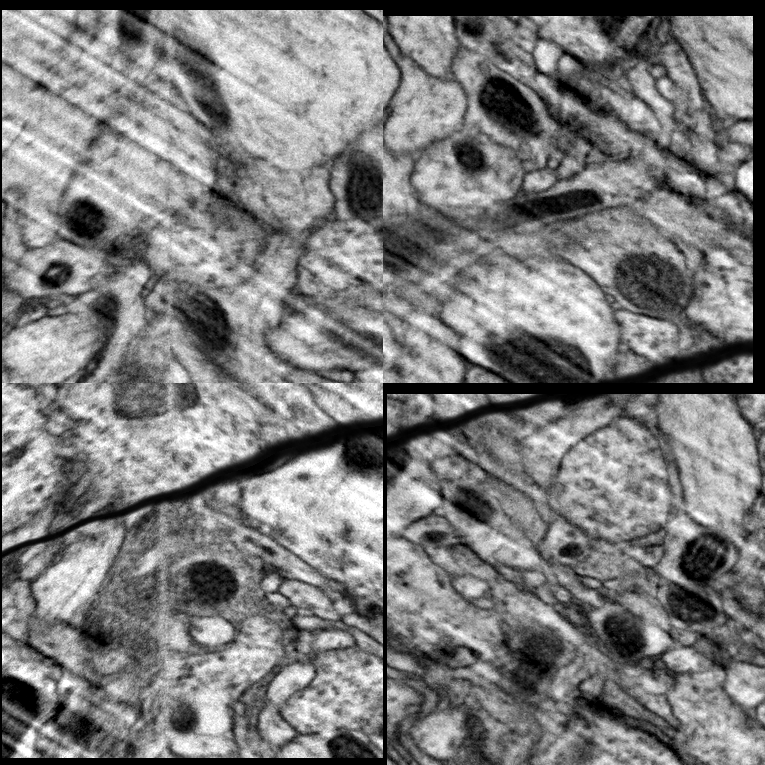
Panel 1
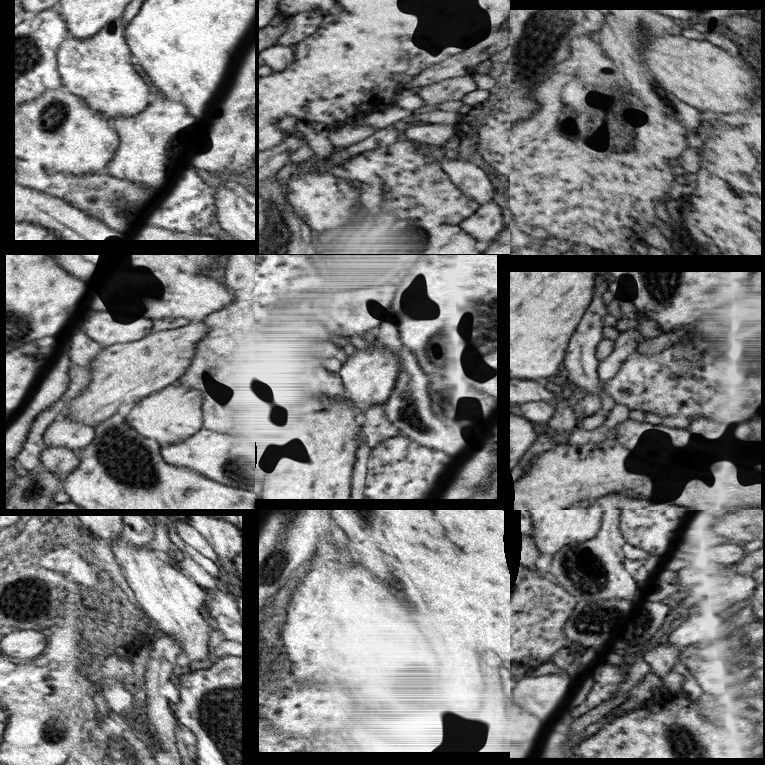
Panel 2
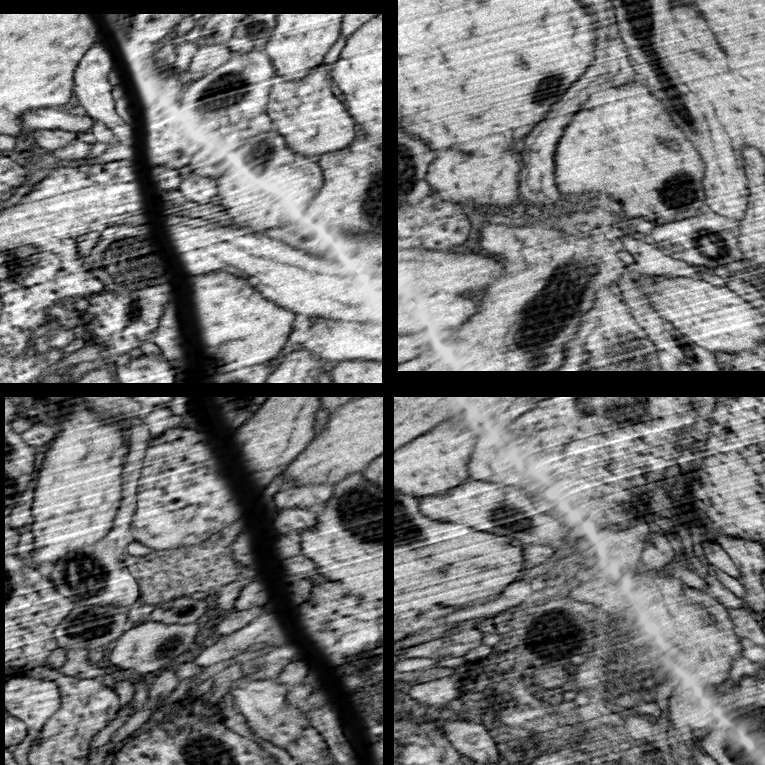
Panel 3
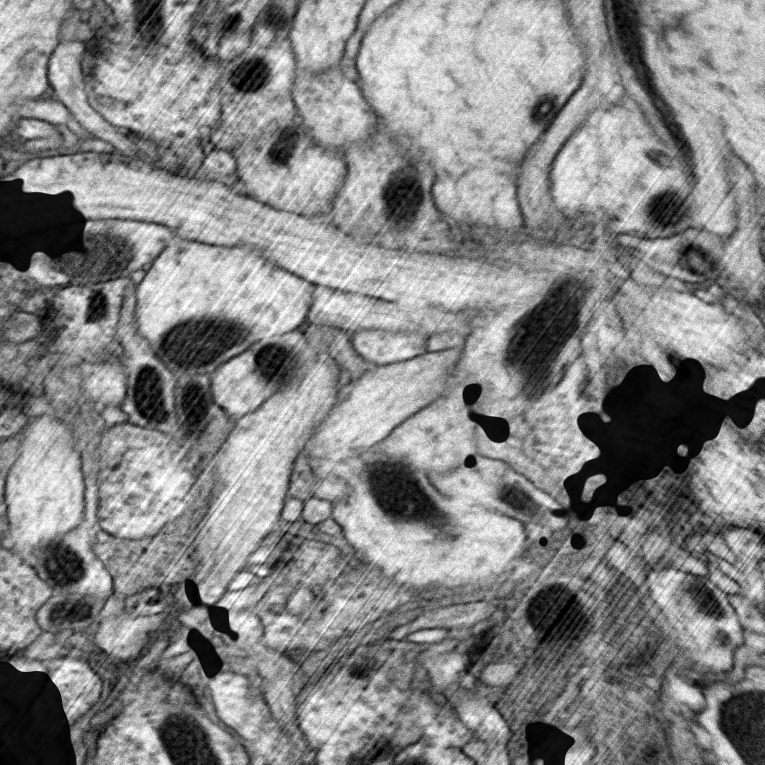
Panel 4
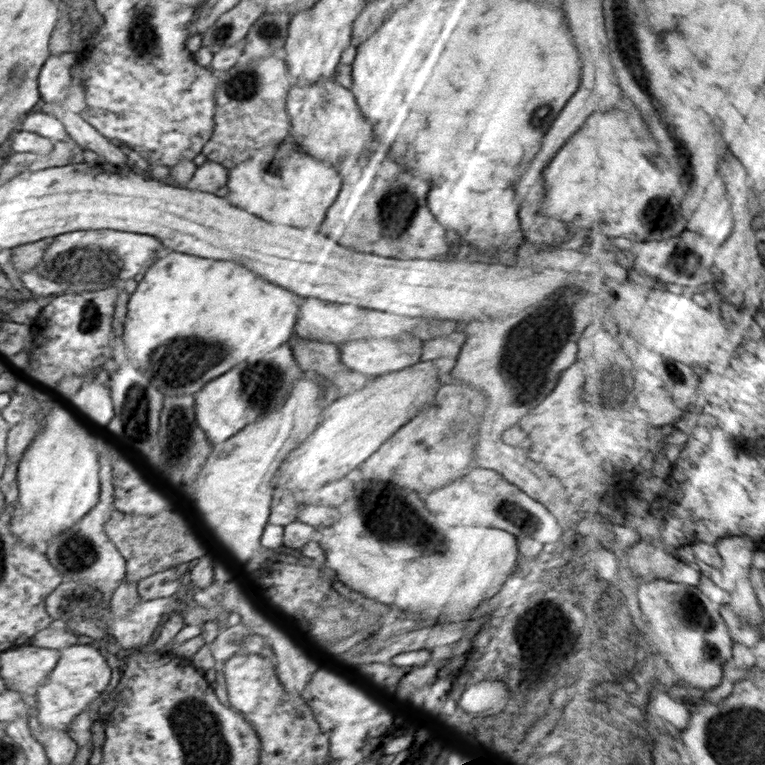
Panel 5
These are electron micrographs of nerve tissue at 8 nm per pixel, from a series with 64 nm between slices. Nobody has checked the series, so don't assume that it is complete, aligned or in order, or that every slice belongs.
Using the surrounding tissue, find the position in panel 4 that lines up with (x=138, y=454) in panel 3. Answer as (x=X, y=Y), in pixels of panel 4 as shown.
(x=95, y=447)

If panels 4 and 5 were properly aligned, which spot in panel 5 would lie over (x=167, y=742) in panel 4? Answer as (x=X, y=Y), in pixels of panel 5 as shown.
(x=177, y=729)

